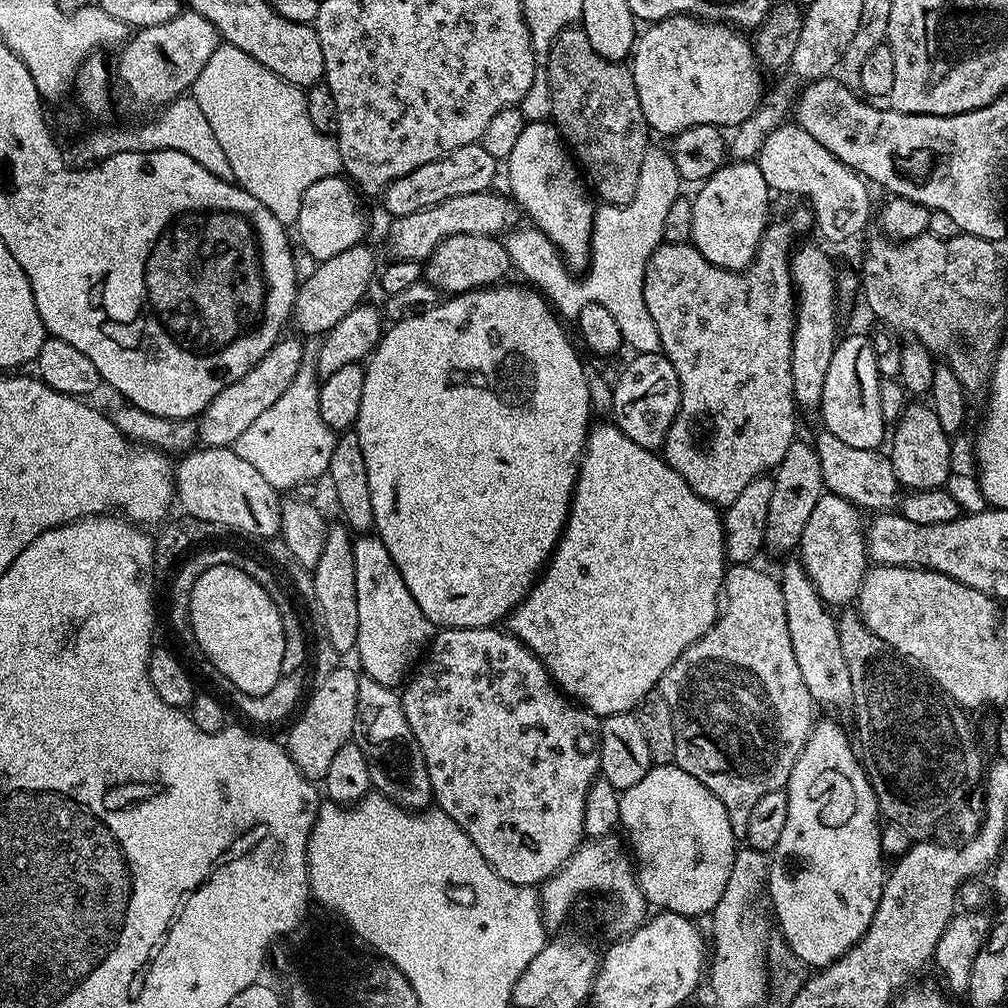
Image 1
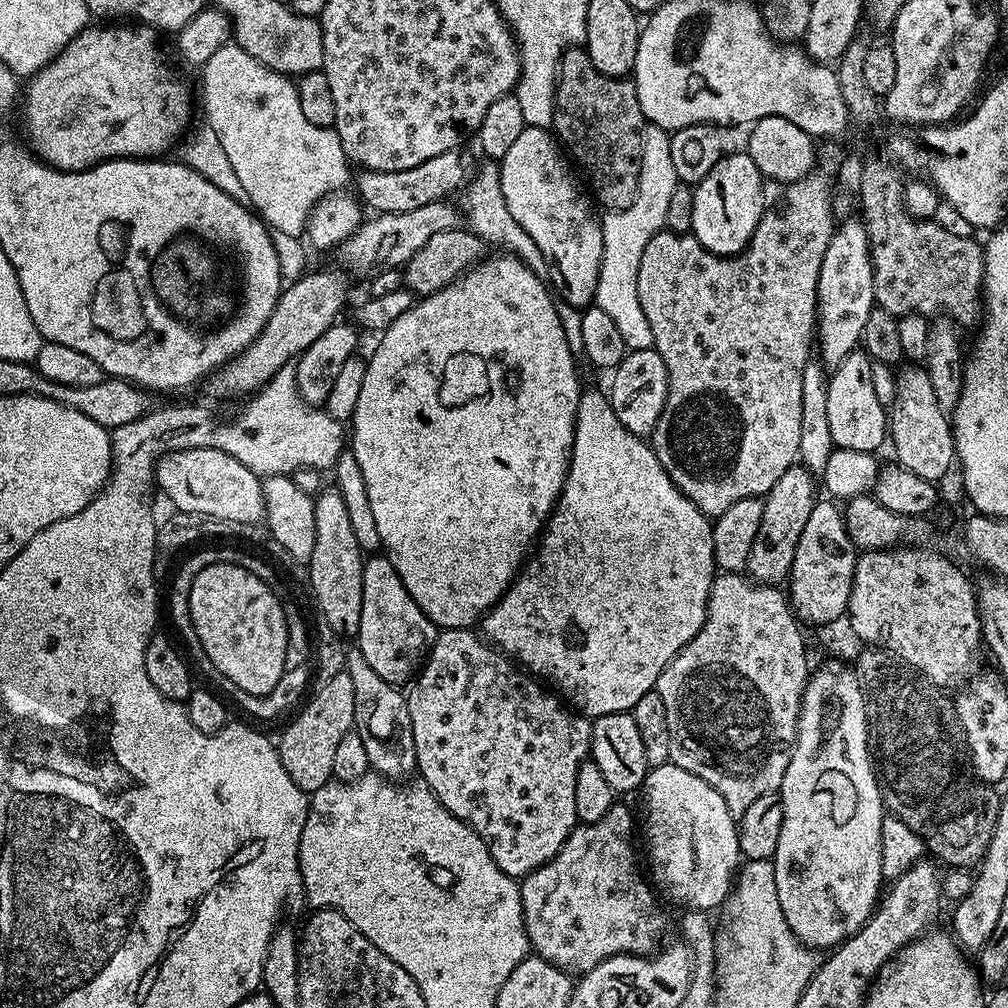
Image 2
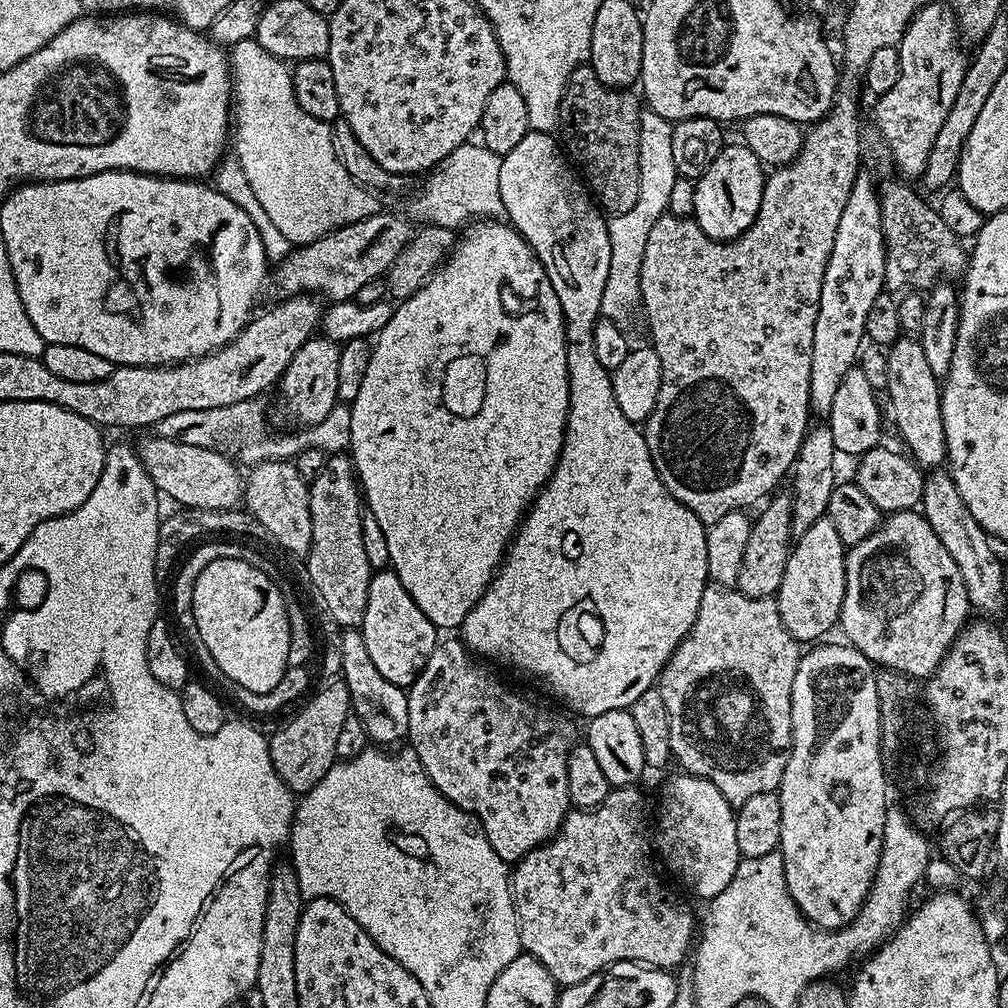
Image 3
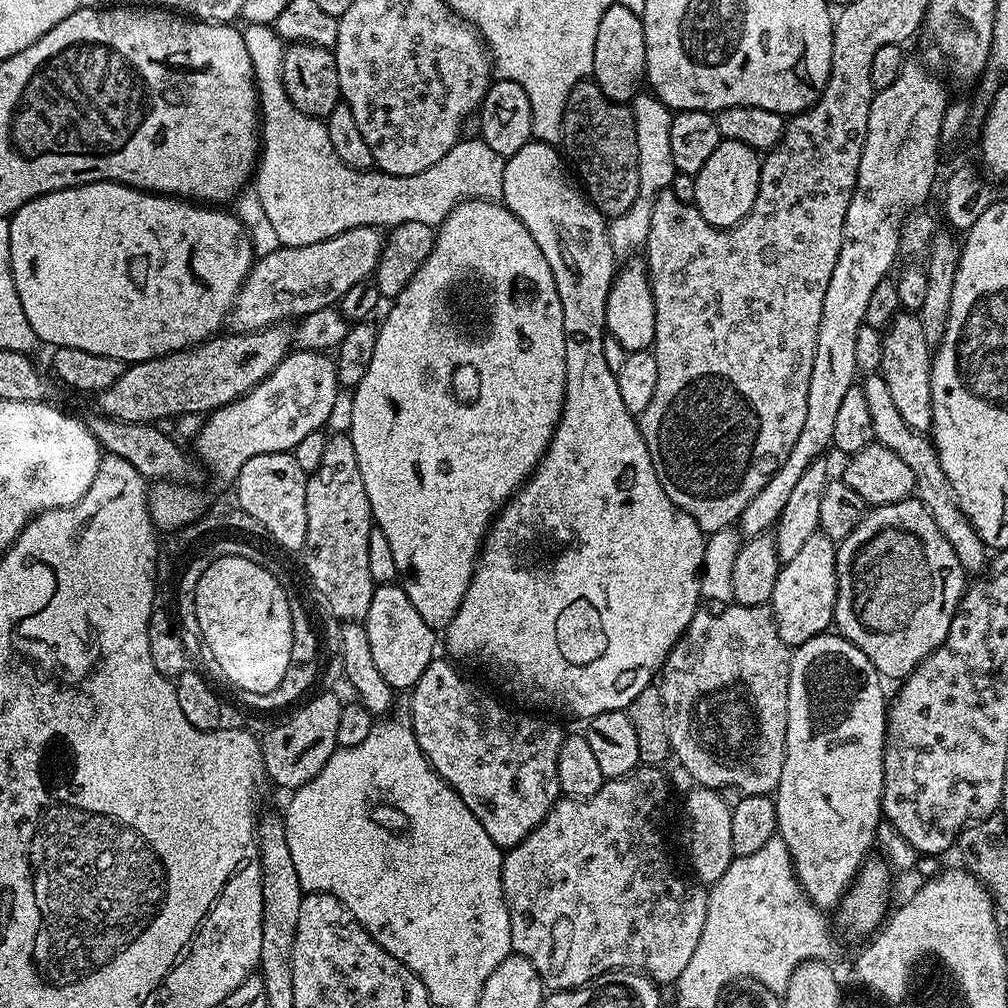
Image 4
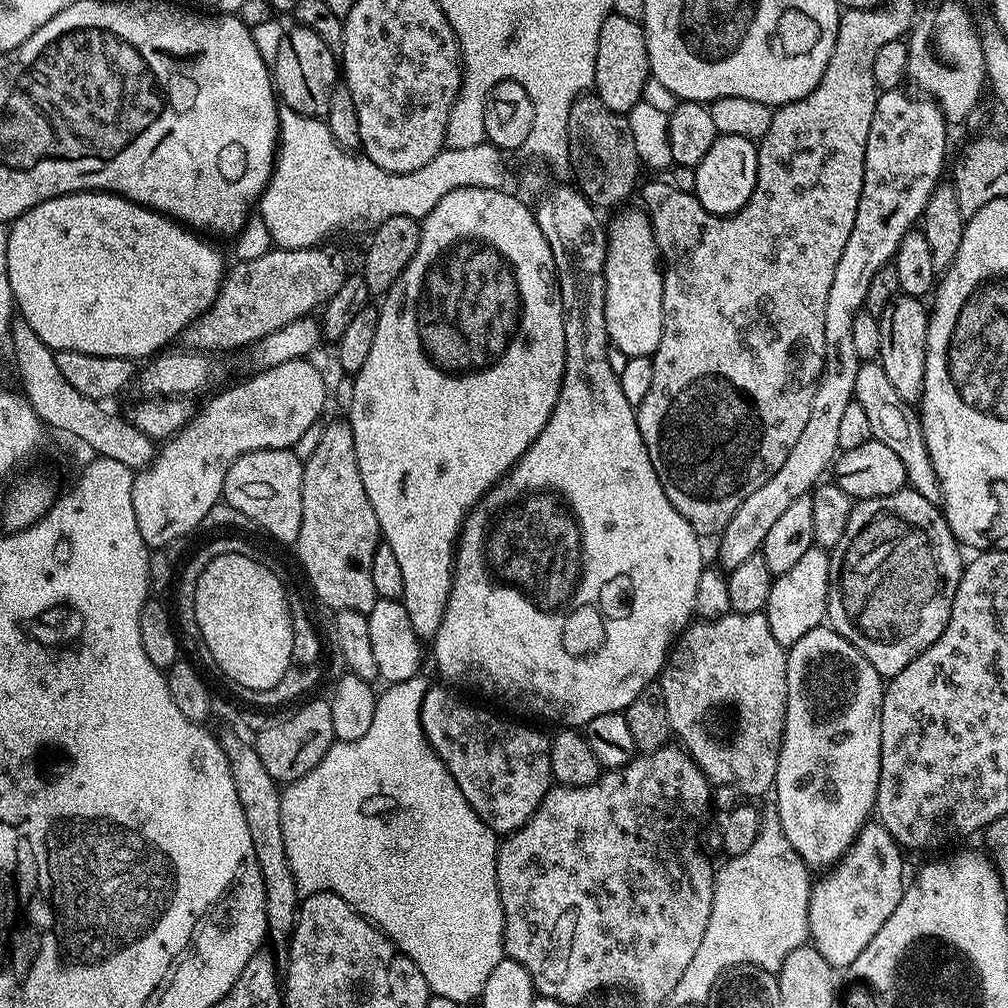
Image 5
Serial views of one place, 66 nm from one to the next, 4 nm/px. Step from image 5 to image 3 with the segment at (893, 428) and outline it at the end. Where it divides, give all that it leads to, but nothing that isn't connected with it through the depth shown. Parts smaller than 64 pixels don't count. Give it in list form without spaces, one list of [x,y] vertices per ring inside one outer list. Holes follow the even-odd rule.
[[[932,470],[925,475],[919,511],[926,518],[926,522],[930,522],[930,530],[938,534],[938,542],[942,542],[950,558],[954,558],[958,574],[962,574],[962,582],[968,591],[969,605],[975,611],[977,608],[981,617],[996,618],[992,616],[1003,612],[1006,600],[1004,564],[996,557],[996,552],[992,549],[993,541],[988,533],[982,526],[978,526],[978,522],[974,522],[974,514],[970,514],[966,502],[962,502],[962,494],[958,494],[958,486],[954,486],[951,472]]]

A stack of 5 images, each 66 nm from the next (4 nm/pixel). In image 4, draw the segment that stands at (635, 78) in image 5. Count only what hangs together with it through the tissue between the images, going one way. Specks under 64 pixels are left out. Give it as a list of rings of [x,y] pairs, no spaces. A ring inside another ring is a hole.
[[[613,2],[610,10],[598,22],[598,38],[594,38],[594,66],[591,79],[606,94],[606,98],[621,102],[631,101],[641,91],[646,80],[646,38],[641,16]]]

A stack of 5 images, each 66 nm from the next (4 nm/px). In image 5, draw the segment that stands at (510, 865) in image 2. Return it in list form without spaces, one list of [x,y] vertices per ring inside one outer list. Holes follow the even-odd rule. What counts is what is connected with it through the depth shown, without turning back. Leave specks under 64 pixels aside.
[[[430,686],[422,698],[422,730],[442,758],[446,770],[458,782],[458,790],[466,794],[466,802],[497,834],[516,832],[538,810],[554,781],[550,770],[549,733],[503,720],[484,708],[467,704],[455,696],[448,686]]]

